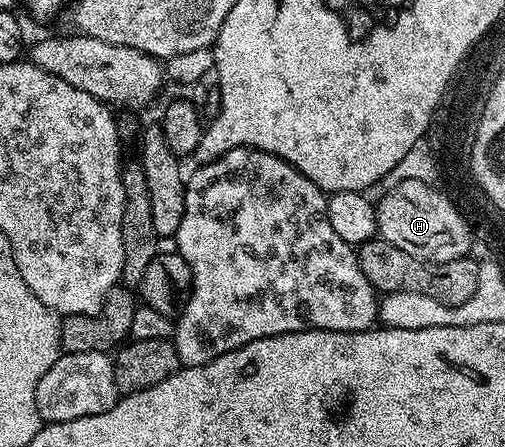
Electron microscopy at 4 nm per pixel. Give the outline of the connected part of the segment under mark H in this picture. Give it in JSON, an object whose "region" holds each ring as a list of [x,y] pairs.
{"region":[[[399,182],[399,186],[395,186],[395,190],[386,192],[380,197],[381,204],[379,200],[376,205],[377,230],[380,239],[391,242],[391,246],[399,246],[399,250],[407,250],[407,254],[427,262],[438,264],[462,259],[468,253],[465,251],[469,248],[469,224],[466,217],[463,216],[457,220],[457,212],[453,212],[453,208],[449,208],[449,204],[445,204],[445,200],[441,200],[441,196],[437,196],[437,192],[429,192],[429,186],[425,188],[426,185],[427,182],[421,184]]]}

